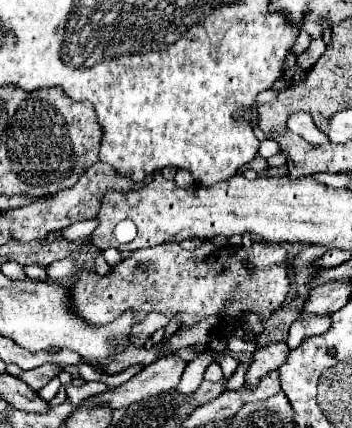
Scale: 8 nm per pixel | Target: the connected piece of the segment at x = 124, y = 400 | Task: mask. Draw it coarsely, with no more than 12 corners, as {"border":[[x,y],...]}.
{"border":[[165,355],[143,367],[121,387],[97,395],[93,403],[111,409],[179,383],[187,363]]}

